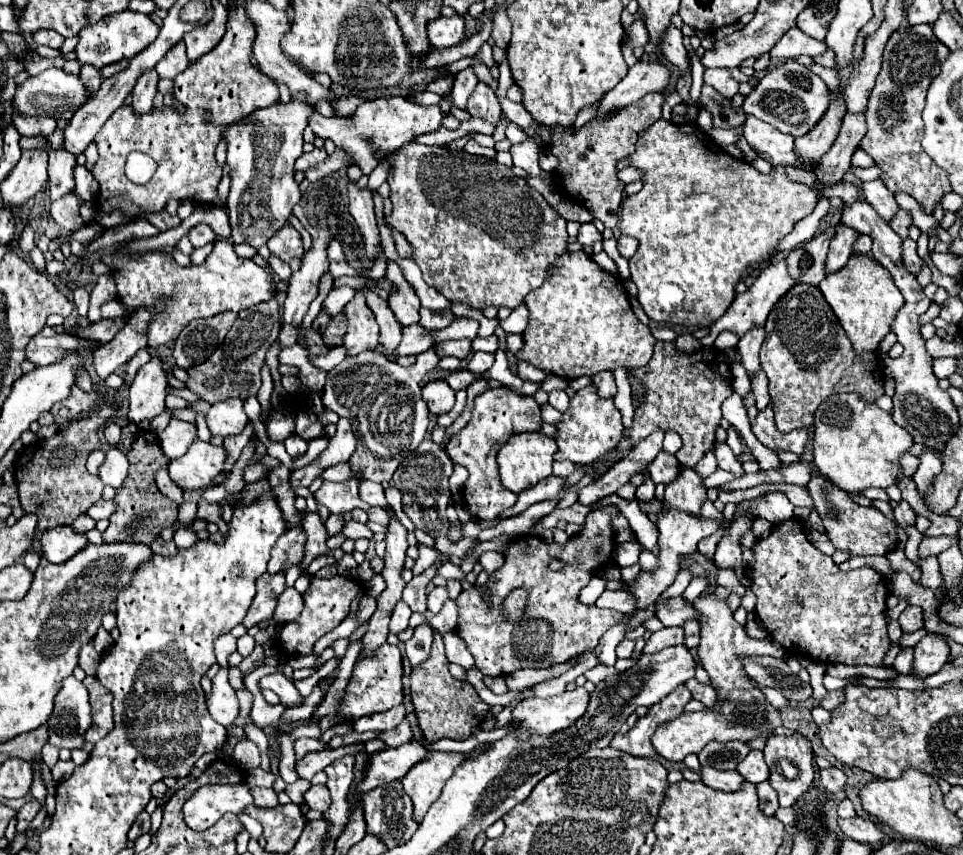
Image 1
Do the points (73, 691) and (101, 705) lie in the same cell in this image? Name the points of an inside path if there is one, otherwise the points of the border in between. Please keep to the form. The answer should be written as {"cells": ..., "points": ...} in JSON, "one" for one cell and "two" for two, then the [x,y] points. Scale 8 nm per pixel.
{"cells":"two","points":[[83,682],[89,693],[89,702],[91,705],[92,718],[91,727],[86,731],[85,734],[85,740],[87,742]]}

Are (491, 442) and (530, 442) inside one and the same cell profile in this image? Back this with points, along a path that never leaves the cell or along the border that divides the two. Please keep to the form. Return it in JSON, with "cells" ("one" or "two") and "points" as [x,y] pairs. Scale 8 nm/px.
{"cells":"two","points":[[517,496],[509,489],[506,489],[500,481],[497,462],[498,451],[516,433],[541,431]]}

